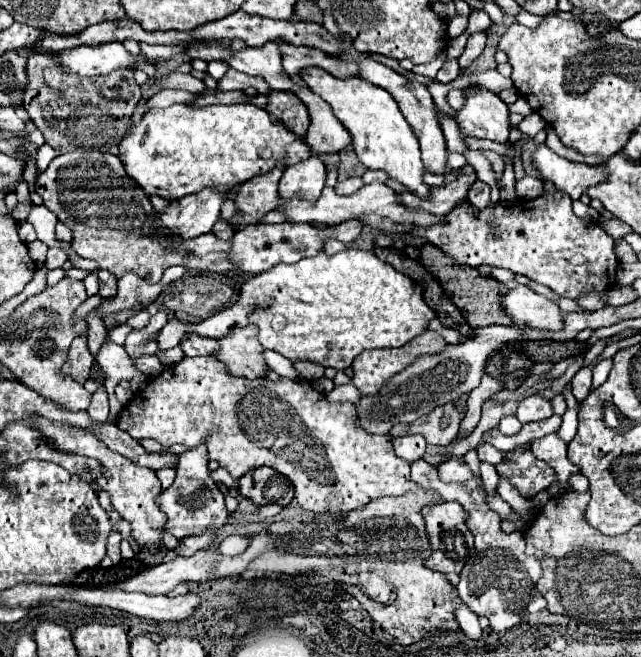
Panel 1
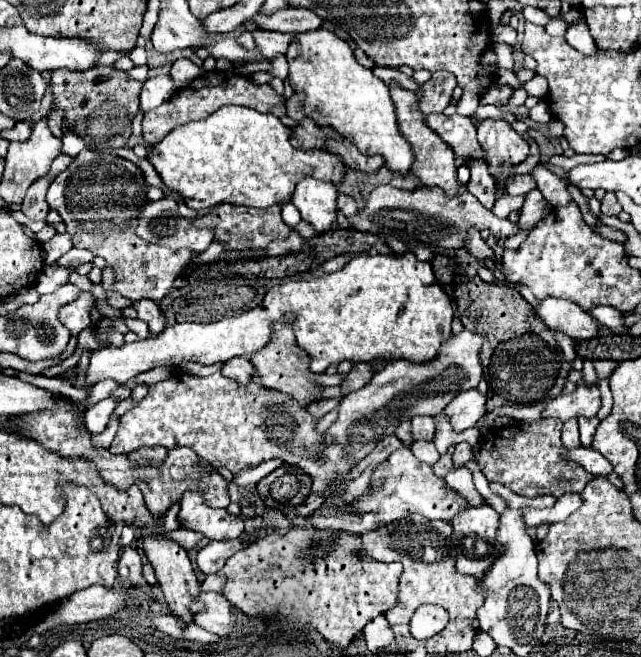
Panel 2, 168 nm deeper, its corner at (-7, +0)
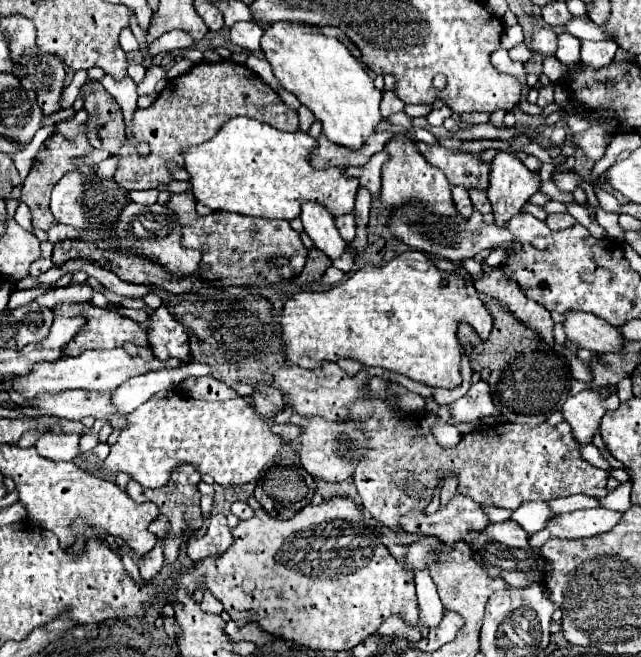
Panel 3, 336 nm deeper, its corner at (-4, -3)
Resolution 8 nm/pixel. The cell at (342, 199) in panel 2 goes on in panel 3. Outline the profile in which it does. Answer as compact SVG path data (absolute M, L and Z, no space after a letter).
M353 214L339 216L339 220L335 220L335 226L337 226L337 230L339 230L339 234L345 242L351 242L355 238L355 218L353 218Z

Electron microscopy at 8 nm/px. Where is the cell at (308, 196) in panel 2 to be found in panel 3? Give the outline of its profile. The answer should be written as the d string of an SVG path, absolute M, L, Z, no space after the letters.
M303 204L301 222L305 226L307 236L313 240L315 248L325 252L331 260L341 258L347 242L339 236L335 228L335 218L327 212L327 208L319 208L319 204Z

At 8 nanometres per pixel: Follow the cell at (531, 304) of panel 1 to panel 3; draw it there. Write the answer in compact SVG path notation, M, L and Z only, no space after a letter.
M565 314L565 332L577 348L587 348L593 354L621 354L625 346L619 328L607 324L595 314Z

